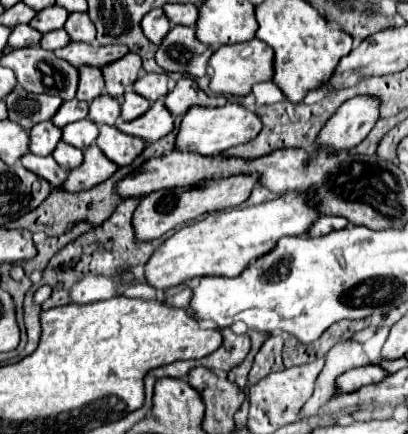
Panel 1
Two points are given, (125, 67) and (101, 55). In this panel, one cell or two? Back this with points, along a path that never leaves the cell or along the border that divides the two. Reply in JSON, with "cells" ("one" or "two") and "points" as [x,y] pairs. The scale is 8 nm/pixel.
{"cells":"two","points":[[101,69],[104,66],[111,64],[112,62],[116,62],[116,60],[120,60],[120,58],[123,58],[126,54],[129,54],[129,52]]}

